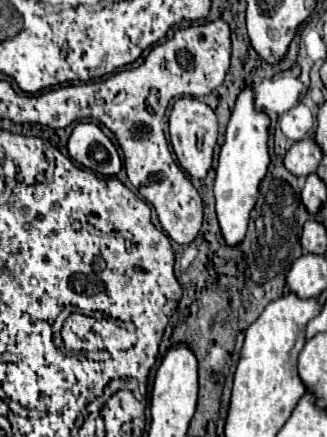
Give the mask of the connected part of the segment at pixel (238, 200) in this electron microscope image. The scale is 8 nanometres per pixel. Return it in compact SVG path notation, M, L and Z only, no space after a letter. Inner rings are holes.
M244 88L236 100L230 124L226 128L226 140L220 148L216 180L214 180L218 224L222 230L222 238L228 246L238 246L244 240L250 212L256 206L258 186L266 176L270 164L268 126L270 126L270 118L264 112L254 110L254 92L250 88Z

